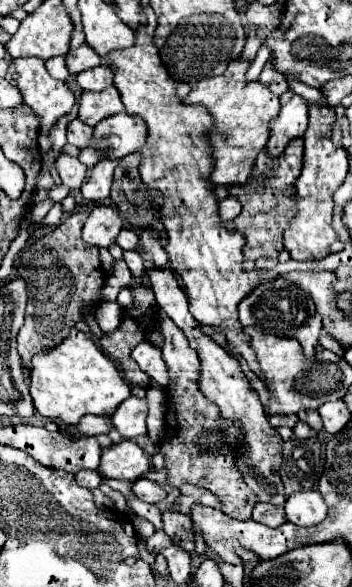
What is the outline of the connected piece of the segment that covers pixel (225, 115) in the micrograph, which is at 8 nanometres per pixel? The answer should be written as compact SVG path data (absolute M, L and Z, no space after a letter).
M236 59L228 65L226 73L194 83L192 91L182 99L184 105L206 107L214 119L214 127L212 131L208 131L208 145L214 157L210 181L214 185L232 185L248 181L254 159L270 137L270 117L276 117L280 111L280 101L276 95L272 95L258 81L246 83L244 73L248 67L250 63L242 63L240 59Z

